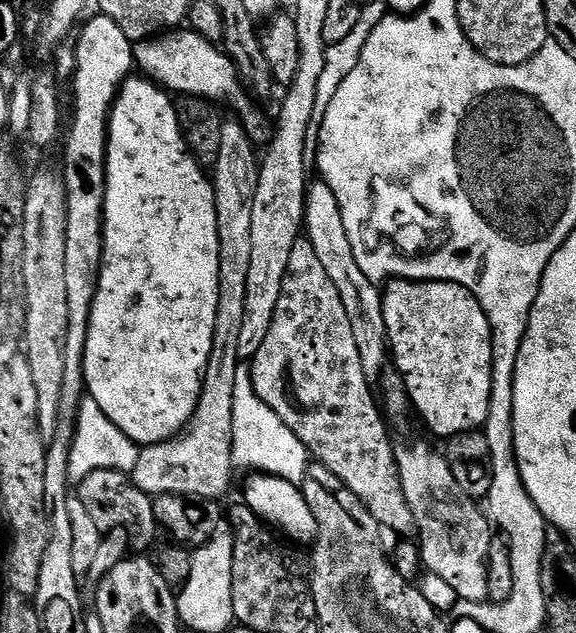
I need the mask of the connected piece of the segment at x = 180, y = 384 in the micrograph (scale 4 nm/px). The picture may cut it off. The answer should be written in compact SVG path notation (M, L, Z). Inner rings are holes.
M146 77L128 78L119 89L115 106L111 108L111 121L107 125L107 188L103 206L103 264L99 270L99 284L89 317L89 329L83 354L83 381L90 398L101 405L101 413L125 433L140 448L166 443L187 429L195 415L199 391L203 388L205 369L209 365L209 353L213 353L213 329L217 325L217 297L219 296L219 238L217 237L217 205L215 184L209 178L198 159L191 154L179 124L179 111L174 98L158 83Z

